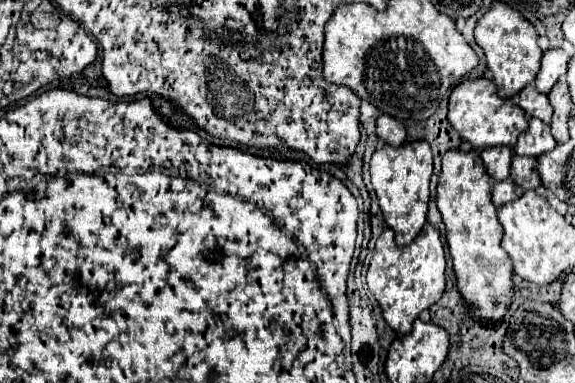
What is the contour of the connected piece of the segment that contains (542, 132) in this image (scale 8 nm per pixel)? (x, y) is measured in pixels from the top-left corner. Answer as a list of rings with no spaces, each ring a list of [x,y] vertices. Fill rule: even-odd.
[[[530,119],[528,131],[520,135],[516,147],[512,149],[514,155],[524,155],[524,157],[538,157],[556,147],[556,141],[552,139],[550,125],[540,123],[540,119]]]

